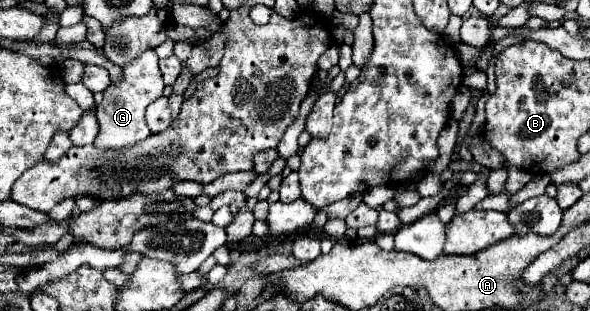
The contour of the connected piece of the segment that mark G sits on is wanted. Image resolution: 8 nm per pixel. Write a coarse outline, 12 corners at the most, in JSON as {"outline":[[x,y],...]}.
{"outline":[[154,49],[122,69],[96,107],[98,149],[150,135],[146,107],[162,97]]}

